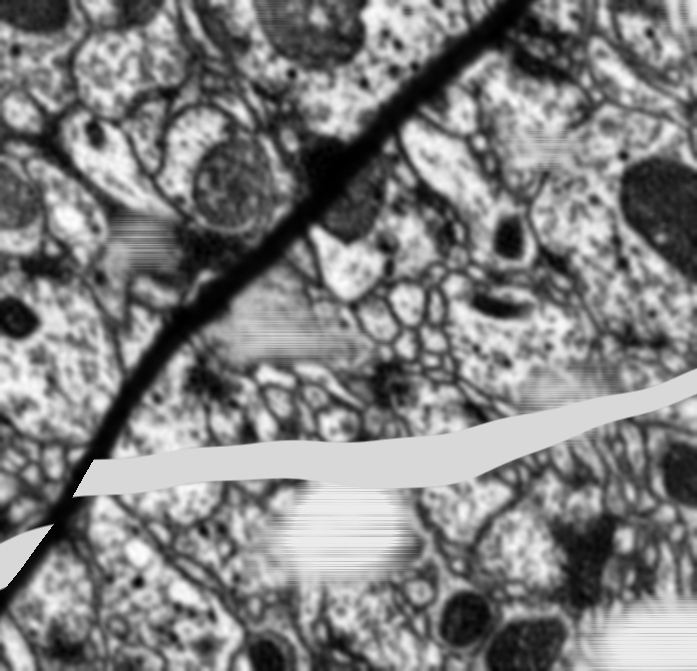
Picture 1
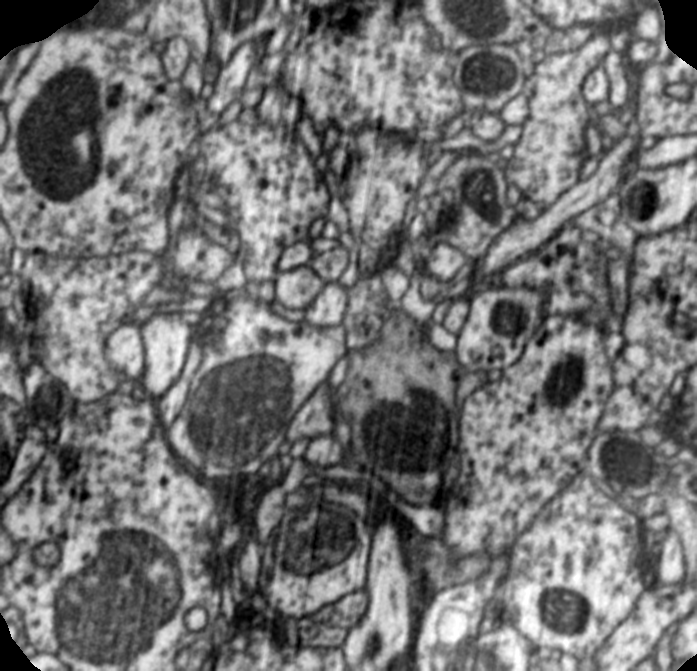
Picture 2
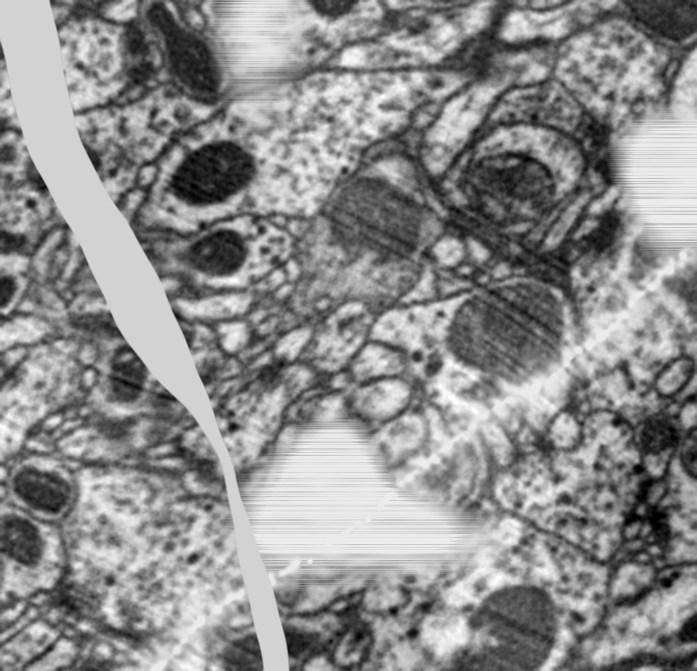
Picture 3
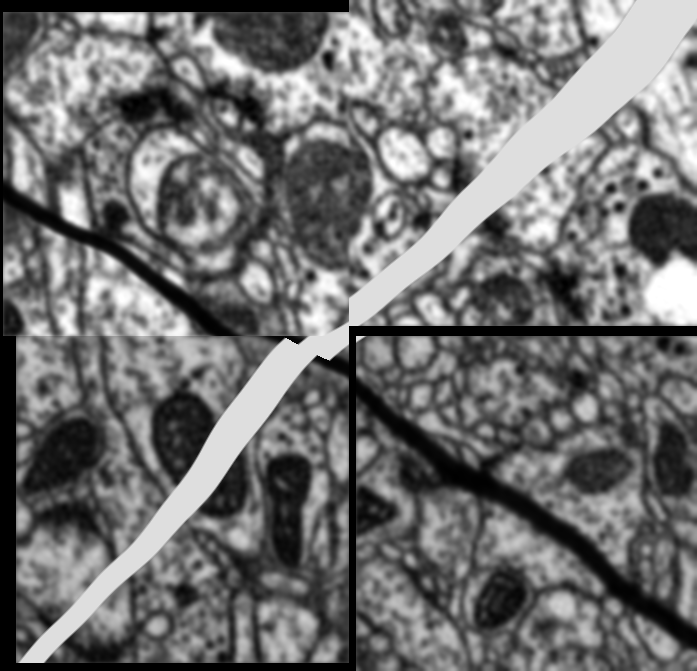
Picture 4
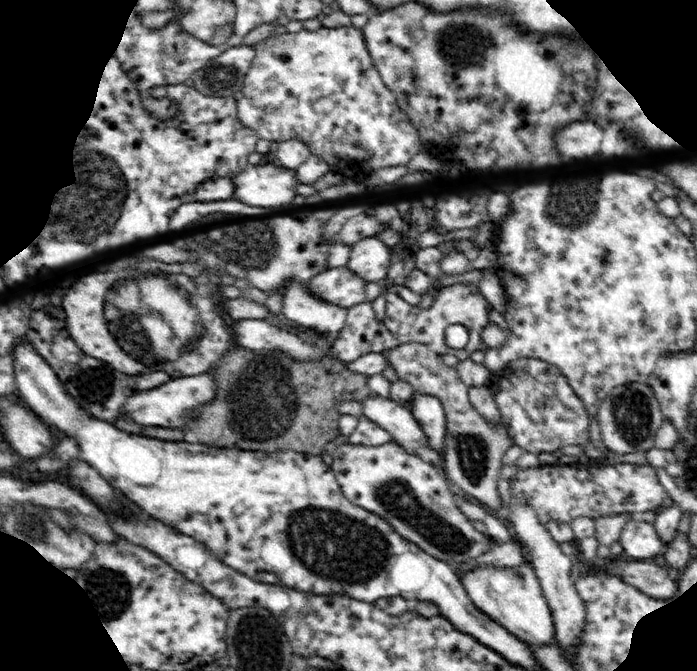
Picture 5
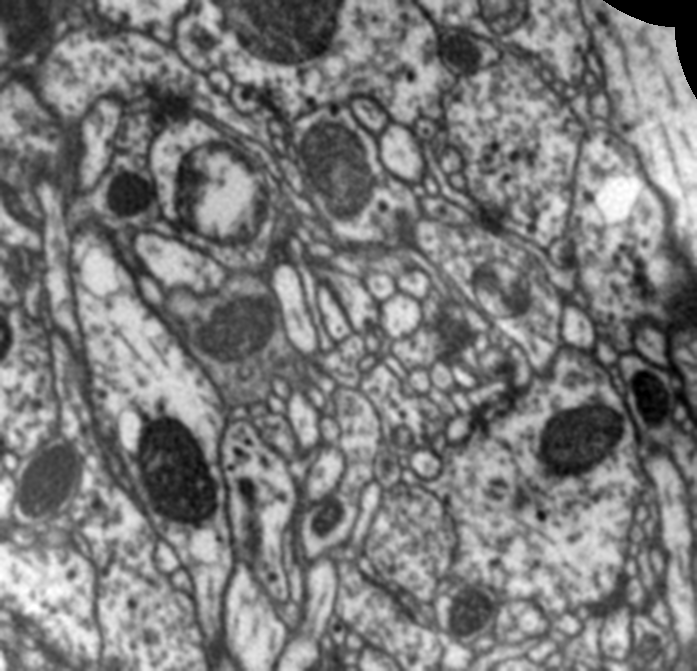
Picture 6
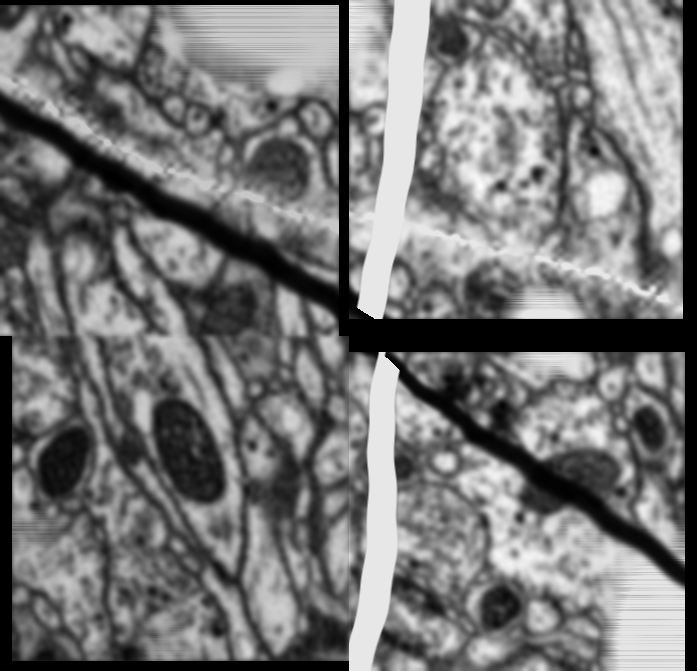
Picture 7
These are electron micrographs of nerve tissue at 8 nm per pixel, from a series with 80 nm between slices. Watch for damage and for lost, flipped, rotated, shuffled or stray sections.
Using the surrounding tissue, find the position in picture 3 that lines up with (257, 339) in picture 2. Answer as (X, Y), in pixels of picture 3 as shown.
(453, 380)

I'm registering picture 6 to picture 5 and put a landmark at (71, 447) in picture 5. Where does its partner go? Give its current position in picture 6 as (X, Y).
(71, 216)

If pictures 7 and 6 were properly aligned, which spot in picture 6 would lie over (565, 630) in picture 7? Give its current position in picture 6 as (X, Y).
(543, 630)

